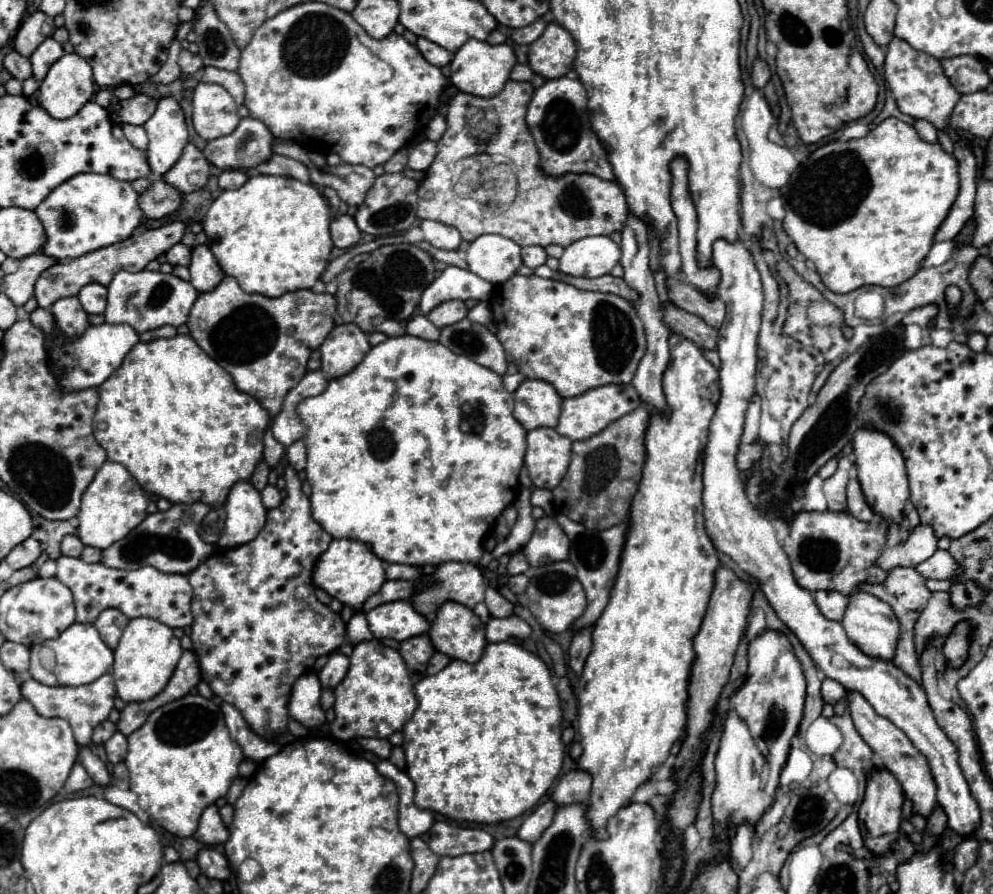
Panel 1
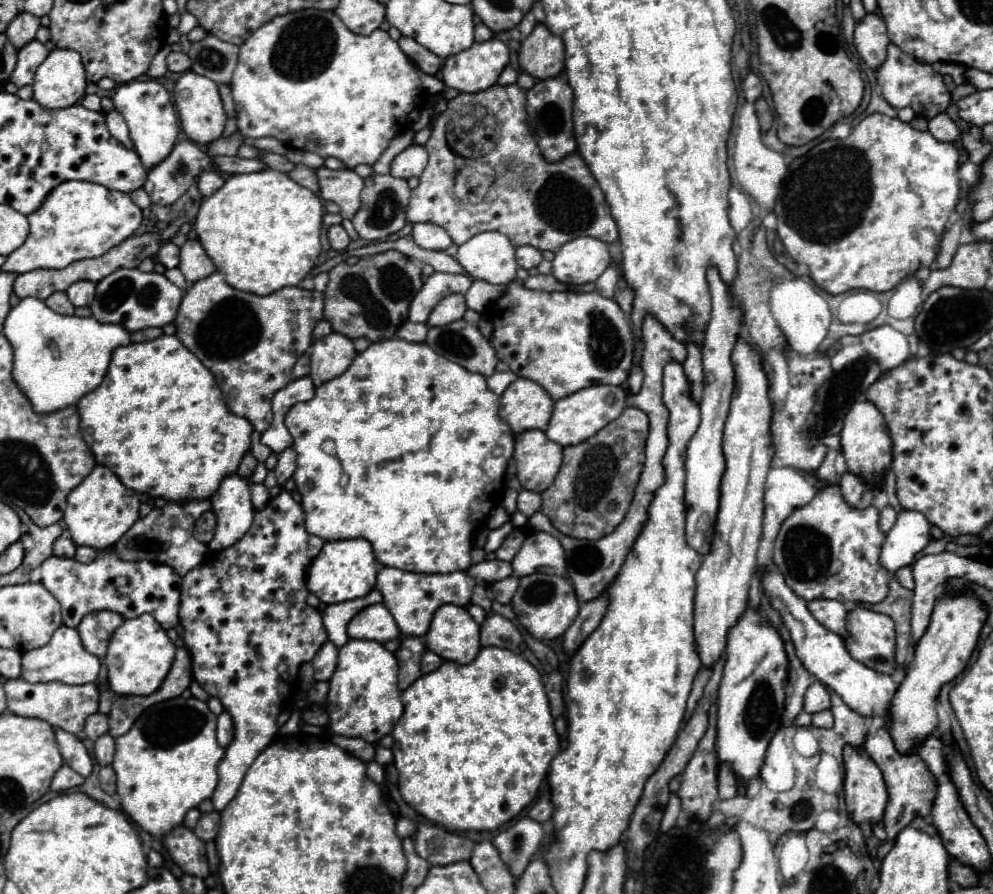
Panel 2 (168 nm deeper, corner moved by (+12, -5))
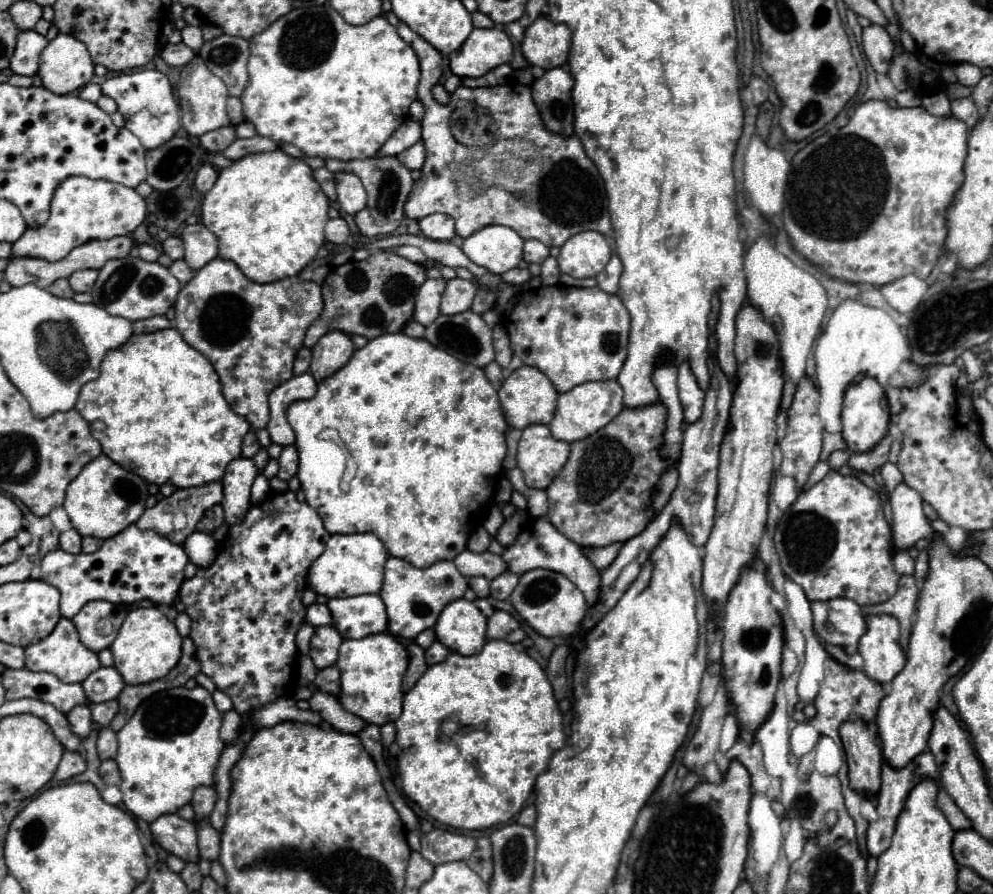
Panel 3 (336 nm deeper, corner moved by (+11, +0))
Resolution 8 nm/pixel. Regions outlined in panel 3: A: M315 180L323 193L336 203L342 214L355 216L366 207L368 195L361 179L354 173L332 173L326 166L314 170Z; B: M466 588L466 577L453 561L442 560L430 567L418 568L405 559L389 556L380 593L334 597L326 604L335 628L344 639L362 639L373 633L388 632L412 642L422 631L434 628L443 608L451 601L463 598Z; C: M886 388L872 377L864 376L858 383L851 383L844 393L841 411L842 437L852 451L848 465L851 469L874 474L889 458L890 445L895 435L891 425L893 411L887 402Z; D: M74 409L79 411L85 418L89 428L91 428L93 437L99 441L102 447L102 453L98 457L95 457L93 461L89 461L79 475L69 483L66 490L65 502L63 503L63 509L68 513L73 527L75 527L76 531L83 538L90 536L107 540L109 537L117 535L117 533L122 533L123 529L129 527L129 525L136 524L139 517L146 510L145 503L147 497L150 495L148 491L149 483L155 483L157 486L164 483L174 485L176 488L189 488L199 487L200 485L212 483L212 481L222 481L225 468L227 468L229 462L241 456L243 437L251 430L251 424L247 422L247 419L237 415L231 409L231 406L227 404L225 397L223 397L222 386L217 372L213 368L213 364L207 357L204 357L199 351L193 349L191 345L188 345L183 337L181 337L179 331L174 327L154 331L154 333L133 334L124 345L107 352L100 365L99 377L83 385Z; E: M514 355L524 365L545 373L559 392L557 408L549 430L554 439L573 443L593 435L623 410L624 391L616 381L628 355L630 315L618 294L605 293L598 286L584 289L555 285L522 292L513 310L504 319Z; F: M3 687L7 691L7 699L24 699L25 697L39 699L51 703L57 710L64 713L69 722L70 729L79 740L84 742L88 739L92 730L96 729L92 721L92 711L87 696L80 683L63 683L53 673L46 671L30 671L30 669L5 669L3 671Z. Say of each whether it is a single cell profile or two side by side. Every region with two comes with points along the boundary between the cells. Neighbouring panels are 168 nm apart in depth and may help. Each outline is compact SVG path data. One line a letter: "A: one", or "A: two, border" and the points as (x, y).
A: two, border (334, 174), (335, 188), (336, 202)
B: two, border (378, 593), (384, 605), (387, 620), (386, 628), (388, 631)
C: two, border (890, 431), (870, 448), (862, 452), (852, 453)
D: two, border (102, 453), (104, 452), (123, 467), (136, 472), (148, 483)
E: two, border (615, 380), (602, 379), (581, 382), (559, 394)
F: two, border (87, 702), (76, 704), (64, 713)

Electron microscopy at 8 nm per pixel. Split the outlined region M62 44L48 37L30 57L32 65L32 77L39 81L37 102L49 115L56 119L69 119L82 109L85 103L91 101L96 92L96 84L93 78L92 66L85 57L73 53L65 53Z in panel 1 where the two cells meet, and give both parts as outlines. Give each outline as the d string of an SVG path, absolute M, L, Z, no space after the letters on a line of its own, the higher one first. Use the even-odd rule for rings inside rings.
M48 37L37 49L34 50L30 57L32 65L32 77L37 81L42 81L46 77L50 67L64 55L62 44L55 41L53 37Z
M65 53L53 63L48 70L46 77L39 82L39 91L37 102L43 109L48 111L49 115L56 119L69 119L82 109L85 103L91 101L96 92L96 84L93 78L92 66L85 57L73 53Z

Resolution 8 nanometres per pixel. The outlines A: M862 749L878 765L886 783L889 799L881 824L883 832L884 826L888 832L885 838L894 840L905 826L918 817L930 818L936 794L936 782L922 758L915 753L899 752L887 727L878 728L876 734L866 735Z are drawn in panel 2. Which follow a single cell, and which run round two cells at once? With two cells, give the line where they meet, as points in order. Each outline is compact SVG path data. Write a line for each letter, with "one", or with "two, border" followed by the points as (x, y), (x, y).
A: one

